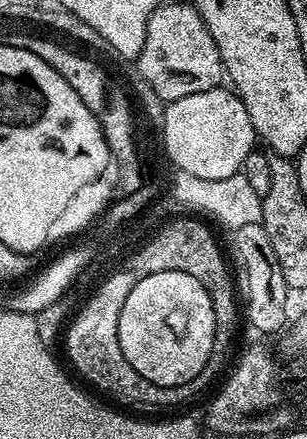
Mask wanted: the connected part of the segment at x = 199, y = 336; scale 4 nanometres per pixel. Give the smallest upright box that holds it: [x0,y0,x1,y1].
[117,272,216,387]

